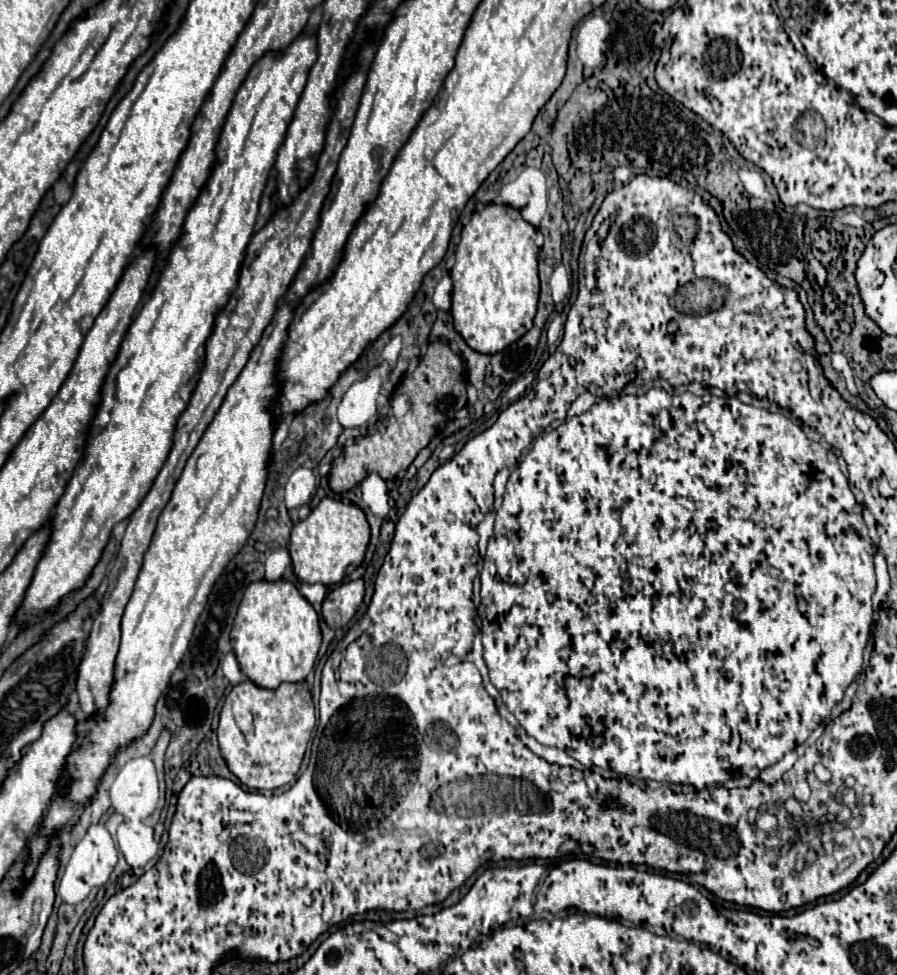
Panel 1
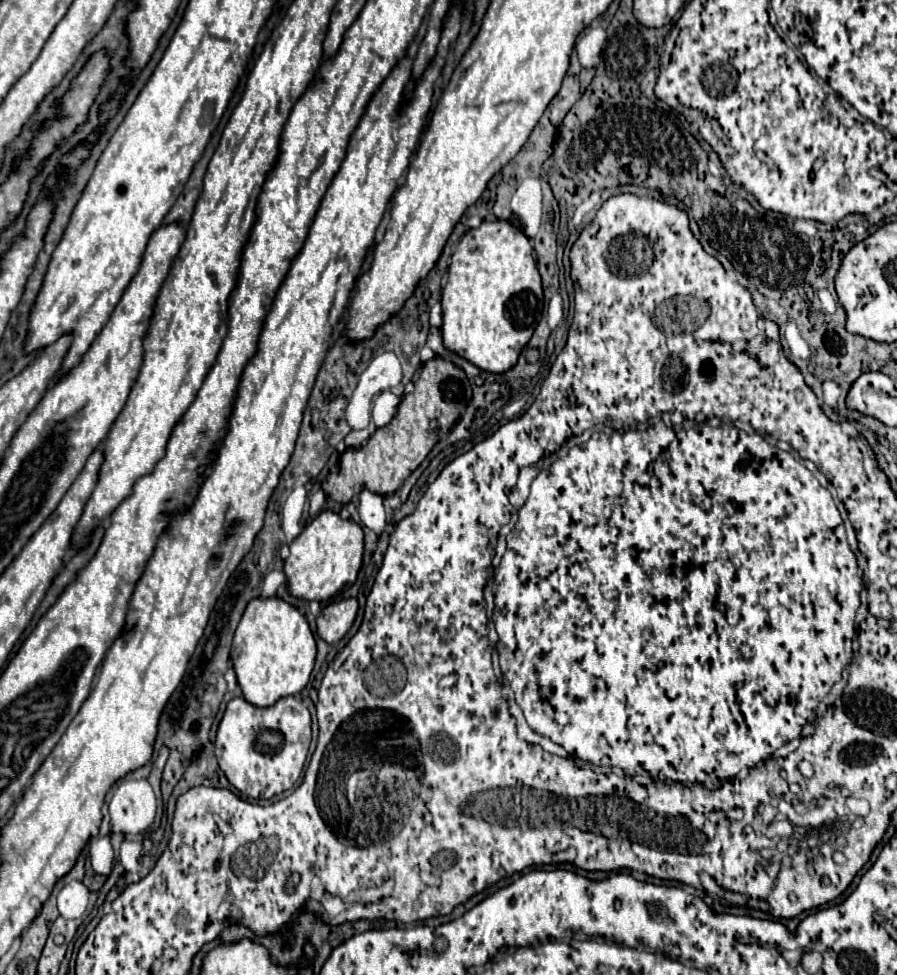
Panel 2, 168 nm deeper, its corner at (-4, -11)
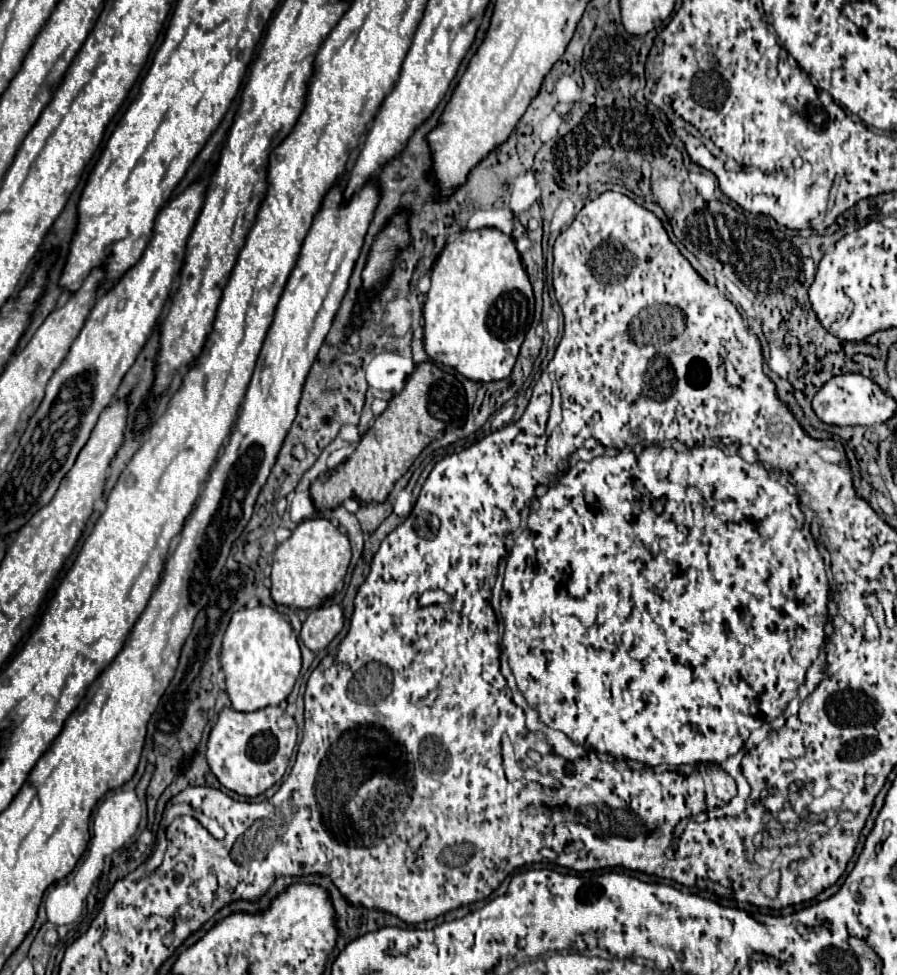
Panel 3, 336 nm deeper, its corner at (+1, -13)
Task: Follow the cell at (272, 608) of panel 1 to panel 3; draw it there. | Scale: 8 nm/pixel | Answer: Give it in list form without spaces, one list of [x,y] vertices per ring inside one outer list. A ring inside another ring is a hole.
[[[271,607],[239,609],[225,631],[221,647],[225,691],[237,711],[257,711],[289,697],[301,671],[301,649],[291,623]]]

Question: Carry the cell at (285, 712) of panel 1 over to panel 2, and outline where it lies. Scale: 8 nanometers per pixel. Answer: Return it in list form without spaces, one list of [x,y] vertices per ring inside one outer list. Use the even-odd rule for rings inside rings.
[[[242,697],[232,699],[218,725],[214,755],[226,779],[246,797],[266,801],[290,789],[302,773],[312,739],[310,713],[302,699],[282,697],[270,707],[256,707]]]

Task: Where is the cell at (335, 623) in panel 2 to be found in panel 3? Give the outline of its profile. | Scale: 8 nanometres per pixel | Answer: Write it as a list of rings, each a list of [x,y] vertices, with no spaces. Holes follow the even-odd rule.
[[[327,605],[309,613],[301,629],[301,639],[311,651],[317,653],[325,649],[341,629],[343,629],[343,609],[339,605]]]

